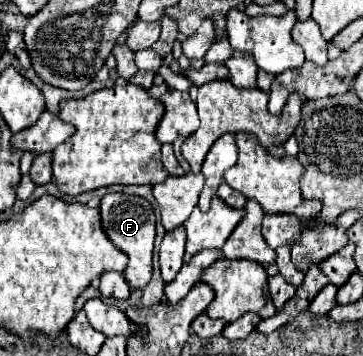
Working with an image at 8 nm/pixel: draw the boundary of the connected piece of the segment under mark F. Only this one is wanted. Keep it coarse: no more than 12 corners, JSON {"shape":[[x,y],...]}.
{"shape":[[141,196],[101,198],[101,226],[129,258],[131,290],[151,280],[153,206]]}

